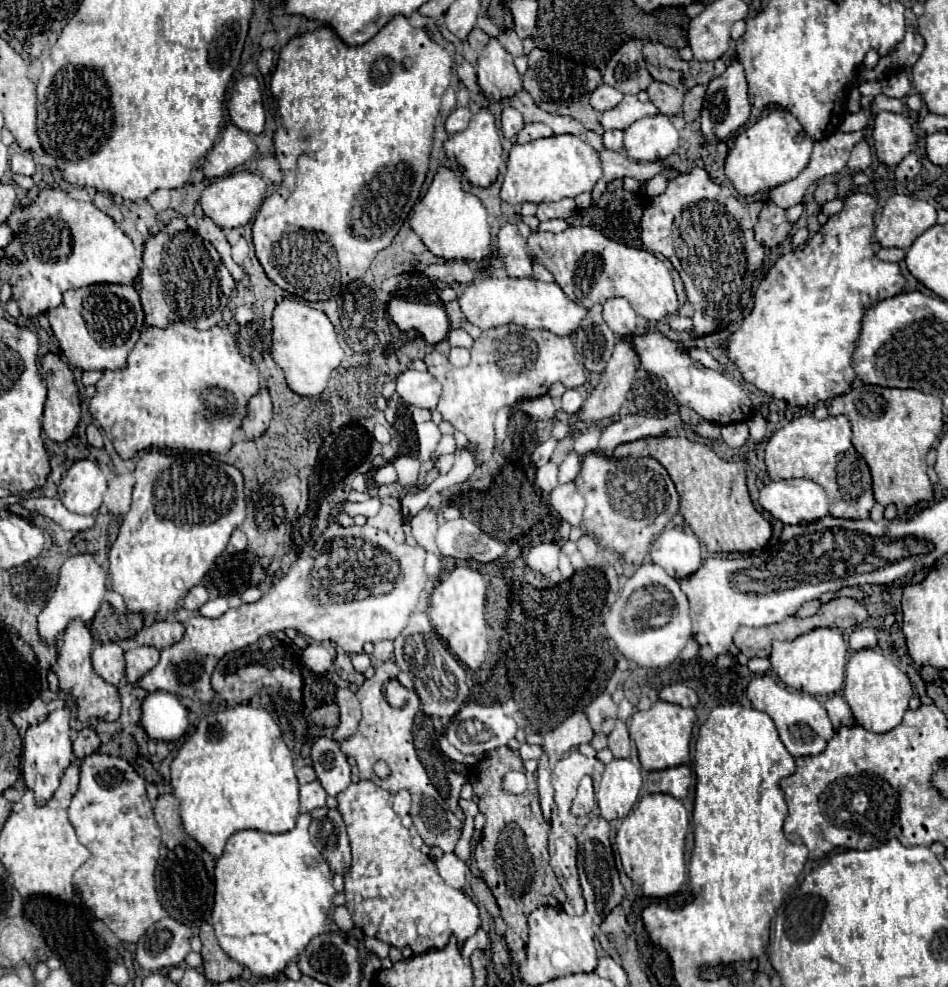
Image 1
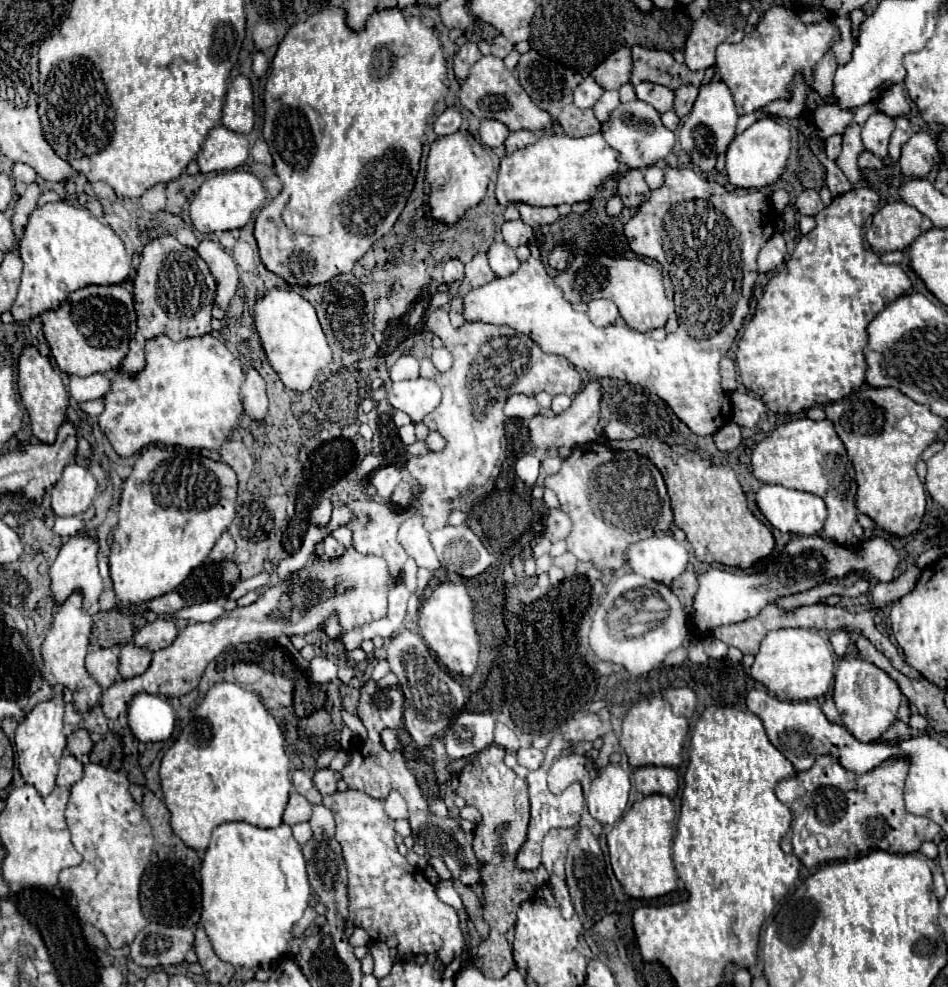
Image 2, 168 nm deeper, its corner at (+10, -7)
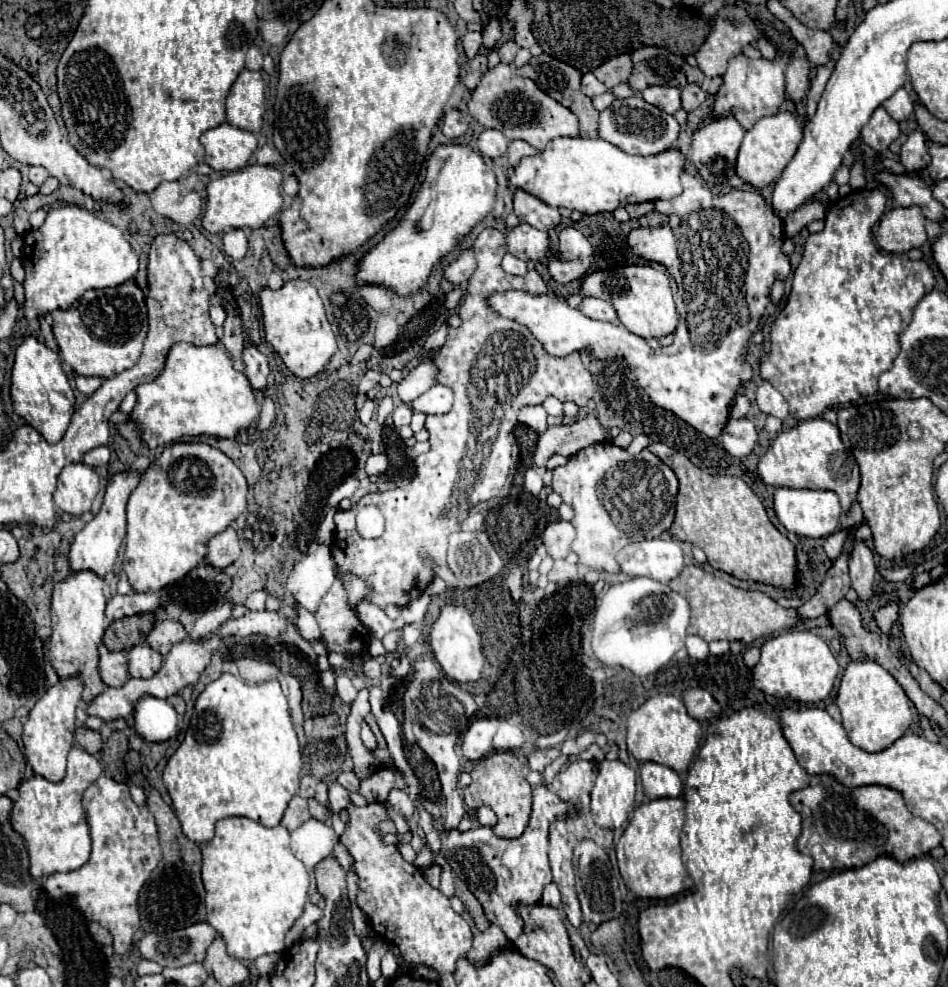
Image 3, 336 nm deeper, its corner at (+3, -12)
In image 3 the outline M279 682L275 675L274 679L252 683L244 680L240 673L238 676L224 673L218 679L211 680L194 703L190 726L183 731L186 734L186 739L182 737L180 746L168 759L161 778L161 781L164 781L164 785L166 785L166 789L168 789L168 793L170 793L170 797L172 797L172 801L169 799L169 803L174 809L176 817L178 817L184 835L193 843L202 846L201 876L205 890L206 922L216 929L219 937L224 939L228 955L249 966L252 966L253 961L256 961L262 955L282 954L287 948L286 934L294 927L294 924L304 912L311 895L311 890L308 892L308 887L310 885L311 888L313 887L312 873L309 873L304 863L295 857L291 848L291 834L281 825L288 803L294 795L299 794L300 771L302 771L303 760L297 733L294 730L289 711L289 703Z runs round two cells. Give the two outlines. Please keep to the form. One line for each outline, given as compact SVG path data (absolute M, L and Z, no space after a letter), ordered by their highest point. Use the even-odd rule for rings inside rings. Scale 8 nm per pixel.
M224 673L218 679L211 680L194 703L190 726L183 731L186 734L186 739L182 737L180 746L173 753L172 757L168 759L161 778L161 781L164 781L164 785L166 785L166 789L168 789L168 793L170 793L170 797L172 797L172 801L169 799L169 803L174 809L176 817L178 817L181 830L193 843L203 846L203 844L208 844L209 841L212 841L217 821L221 821L226 817L246 817L260 823L260 825L264 825L264 827L276 827L278 824L281 824L284 812L288 808L288 803L292 797L299 794L300 771L302 771L303 760L297 733L294 730L294 724L289 711L289 703L287 697L282 692L279 682L276 679L276 675L274 679L252 683L244 680L240 673L238 676Z
M226 817L217 821L214 837L203 844L201 853L206 922L224 939L228 955L252 966L262 955L282 954L287 948L286 934L304 912L311 895L308 887L313 887L312 873L292 852L289 831L281 824L269 828L246 817Z

